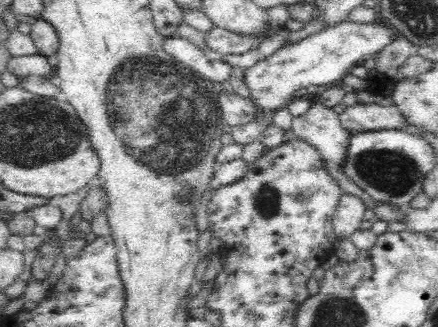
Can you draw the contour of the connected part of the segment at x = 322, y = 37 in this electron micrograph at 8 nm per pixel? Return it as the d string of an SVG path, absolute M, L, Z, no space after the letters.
M346 20L337 25L330 25L326 29L320 30L302 40L298 40L298 42L286 42L267 58L249 68L244 68L242 81L246 83L248 93L250 93L250 100L256 108L273 111L280 110L287 107L292 100L297 98L295 92L301 88L306 89L310 85L332 86L341 83L344 76L353 67L359 65L366 56L382 50L392 40L392 36L394 36L394 33L392 33L389 24L382 20L374 21L372 24L358 24Z

